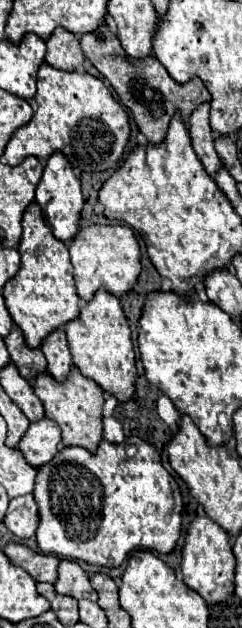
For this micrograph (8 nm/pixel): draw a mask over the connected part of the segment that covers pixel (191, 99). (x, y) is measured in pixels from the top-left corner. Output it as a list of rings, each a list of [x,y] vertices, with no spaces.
[[[107,22],[99,24],[97,30],[83,34],[81,48],[85,58],[91,60],[91,64],[111,82],[121,104],[131,112],[135,124],[151,144],[159,144],[159,140],[163,140],[167,132],[167,124],[175,114],[175,110],[179,110],[183,118],[187,118],[201,102],[209,100],[209,92],[205,90],[205,84],[199,78],[179,84],[169,76],[169,72],[163,68],[163,64],[159,64],[155,56],[145,56],[141,60],[133,60],[131,64],[119,42],[119,36],[111,32]]]

